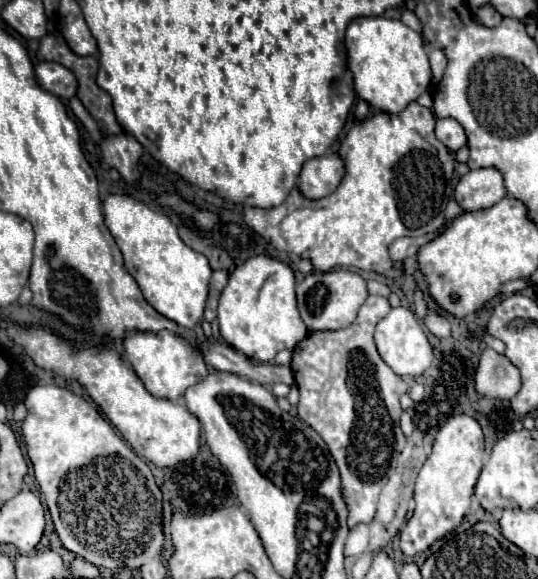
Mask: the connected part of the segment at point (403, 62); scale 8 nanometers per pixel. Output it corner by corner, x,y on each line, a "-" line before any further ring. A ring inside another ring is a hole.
358,17
350,21
344,43
348,49
348,67
354,73
354,89
374,109
388,111
388,113
400,113
410,101
416,101
428,89
432,73
430,73
428,51
424,49
422,35
406,27
402,21
386,19
386,17

